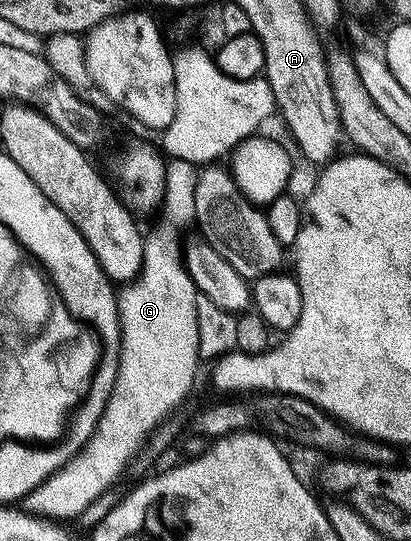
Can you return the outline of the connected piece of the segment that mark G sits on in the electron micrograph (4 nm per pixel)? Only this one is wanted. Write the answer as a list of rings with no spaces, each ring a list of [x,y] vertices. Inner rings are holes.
[[[155,232],[146,237],[143,271],[118,293],[119,321],[121,322],[121,358],[117,382],[113,394],[105,406],[105,414],[87,445],[55,476],[50,476],[37,490],[21,501],[22,511],[32,516],[42,516],[56,522],[78,521],[134,465],[140,452],[144,451],[151,435],[172,419],[171,415],[187,400],[195,388],[195,375],[199,372],[201,359],[198,346],[198,302],[201,297],[194,280],[185,267],[185,248],[179,245],[175,232]]]

